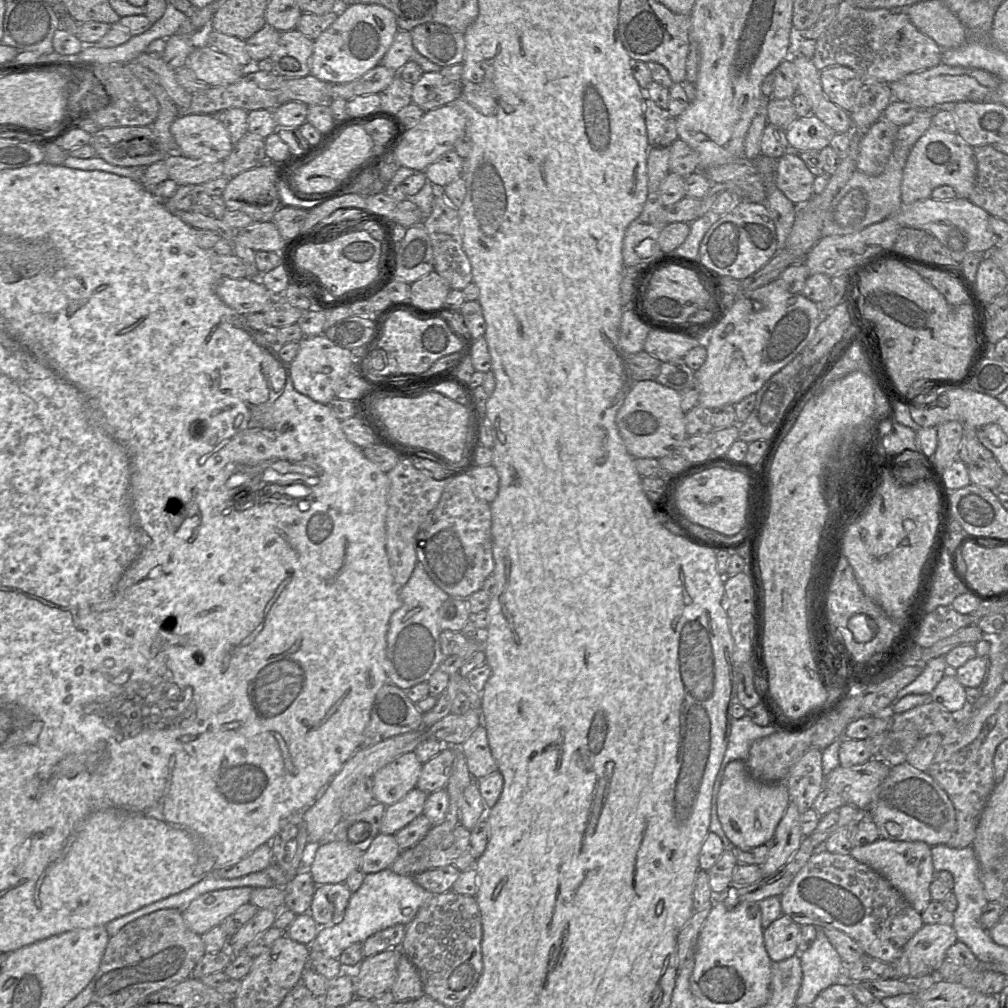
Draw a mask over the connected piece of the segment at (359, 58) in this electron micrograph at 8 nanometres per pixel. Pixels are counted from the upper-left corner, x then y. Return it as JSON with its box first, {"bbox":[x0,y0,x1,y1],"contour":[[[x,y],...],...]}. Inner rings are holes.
{"bbox":[310,4,398,84],"contour":[[[378,4],[343,6],[335,22],[313,41],[310,75],[332,84],[352,82],[380,64],[398,32],[396,17]]]}

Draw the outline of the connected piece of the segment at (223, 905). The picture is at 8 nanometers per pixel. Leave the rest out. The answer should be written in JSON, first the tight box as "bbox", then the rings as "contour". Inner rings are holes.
{"bbox":[182,887,252,935],"contour":[[[235,887],[210,891],[194,899],[182,910],[186,926],[202,935],[233,914],[239,907],[250,903],[252,887]]]}

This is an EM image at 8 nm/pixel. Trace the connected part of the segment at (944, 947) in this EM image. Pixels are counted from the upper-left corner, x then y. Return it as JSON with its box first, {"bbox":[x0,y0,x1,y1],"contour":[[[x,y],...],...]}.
{"bbox":[892,924,957,979],"contour":[[[924,924],[903,947],[901,955],[892,963],[895,977],[899,979],[928,979],[946,958],[946,952],[957,942],[952,925]]]}

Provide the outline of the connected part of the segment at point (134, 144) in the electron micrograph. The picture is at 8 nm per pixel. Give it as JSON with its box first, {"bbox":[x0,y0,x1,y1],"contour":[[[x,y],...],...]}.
{"bbox":[89,83,181,167],"contour":[[[152,83],[151,92],[159,103],[159,112],[154,122],[146,126],[101,128],[92,134],[89,142],[89,145],[94,148],[96,156],[117,166],[147,167],[155,162],[165,160],[173,153],[179,153],[175,139],[170,132],[170,126],[181,114],[181,110],[159,85]]]}

